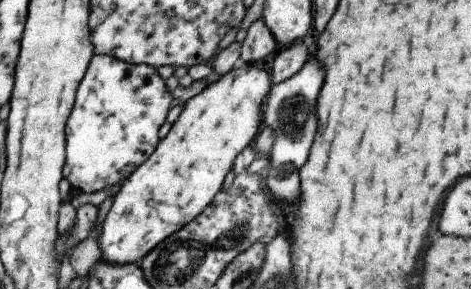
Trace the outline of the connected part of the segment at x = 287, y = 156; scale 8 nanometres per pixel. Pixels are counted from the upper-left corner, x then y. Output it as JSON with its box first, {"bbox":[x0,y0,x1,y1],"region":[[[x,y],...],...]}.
{"bbox":[260,61,325,203],"region":[[[307,61],[293,77],[273,84],[264,111],[265,127],[272,128],[275,141],[268,165],[260,172],[272,197],[281,203],[297,203],[301,199],[299,169],[307,163],[311,145],[317,137],[317,99],[325,83],[325,67],[319,61]]]}

